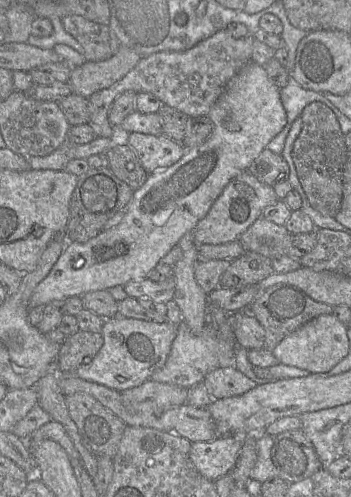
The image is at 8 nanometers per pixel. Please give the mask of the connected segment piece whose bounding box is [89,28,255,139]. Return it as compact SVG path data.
M225 28L191 49L181 52L161 51L141 58L121 80L89 97L89 124L97 137L119 139L118 130L110 124L108 113L116 98L125 92L153 94L163 105L172 107L191 118L207 116L228 82L252 61L254 39L251 34L243 38L234 38Z

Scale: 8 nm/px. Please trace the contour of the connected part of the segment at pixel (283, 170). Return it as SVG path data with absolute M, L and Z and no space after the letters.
M265 148L249 165L247 171L263 184L274 186L287 181L289 167L280 154Z

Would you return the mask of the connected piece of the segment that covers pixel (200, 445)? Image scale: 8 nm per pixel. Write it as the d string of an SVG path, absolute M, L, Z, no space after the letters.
M226 435L213 441L192 443L189 456L202 476L216 481L231 473L241 448L241 436Z

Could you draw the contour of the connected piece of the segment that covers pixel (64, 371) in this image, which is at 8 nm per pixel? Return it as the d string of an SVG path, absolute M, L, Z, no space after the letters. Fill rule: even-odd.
M78 331L65 338L57 358L61 376L74 375L82 365L89 364L103 346L101 333Z

